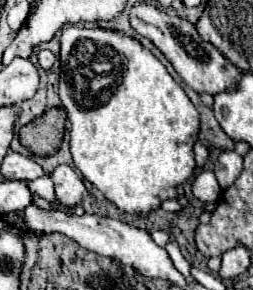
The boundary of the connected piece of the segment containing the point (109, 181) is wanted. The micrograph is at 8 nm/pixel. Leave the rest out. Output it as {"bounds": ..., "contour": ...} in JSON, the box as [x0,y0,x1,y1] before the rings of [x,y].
{"bounds":[58,26,200,214],"contour":[[[68,26],[62,30],[60,36],[60,90],[58,96],[62,100],[62,106],[68,114],[68,122],[70,122],[70,152],[74,158],[76,168],[82,172],[82,176],[96,186],[112,204],[116,204],[118,210],[128,212],[128,214],[148,214],[152,210],[158,210],[160,204],[168,198],[176,198],[176,188],[180,184],[184,184],[192,172],[194,172],[194,142],[198,140],[198,130],[200,130],[200,116],[198,110],[194,108],[194,104],[188,100],[188,96],[184,94],[184,90],[180,88],[178,82],[174,82],[174,78],[168,74],[166,66],[150,52],[146,50],[138,40],[128,38],[128,36],[120,36],[112,30],[104,30],[100,26],[96,28],[84,28],[84,26]]]}

